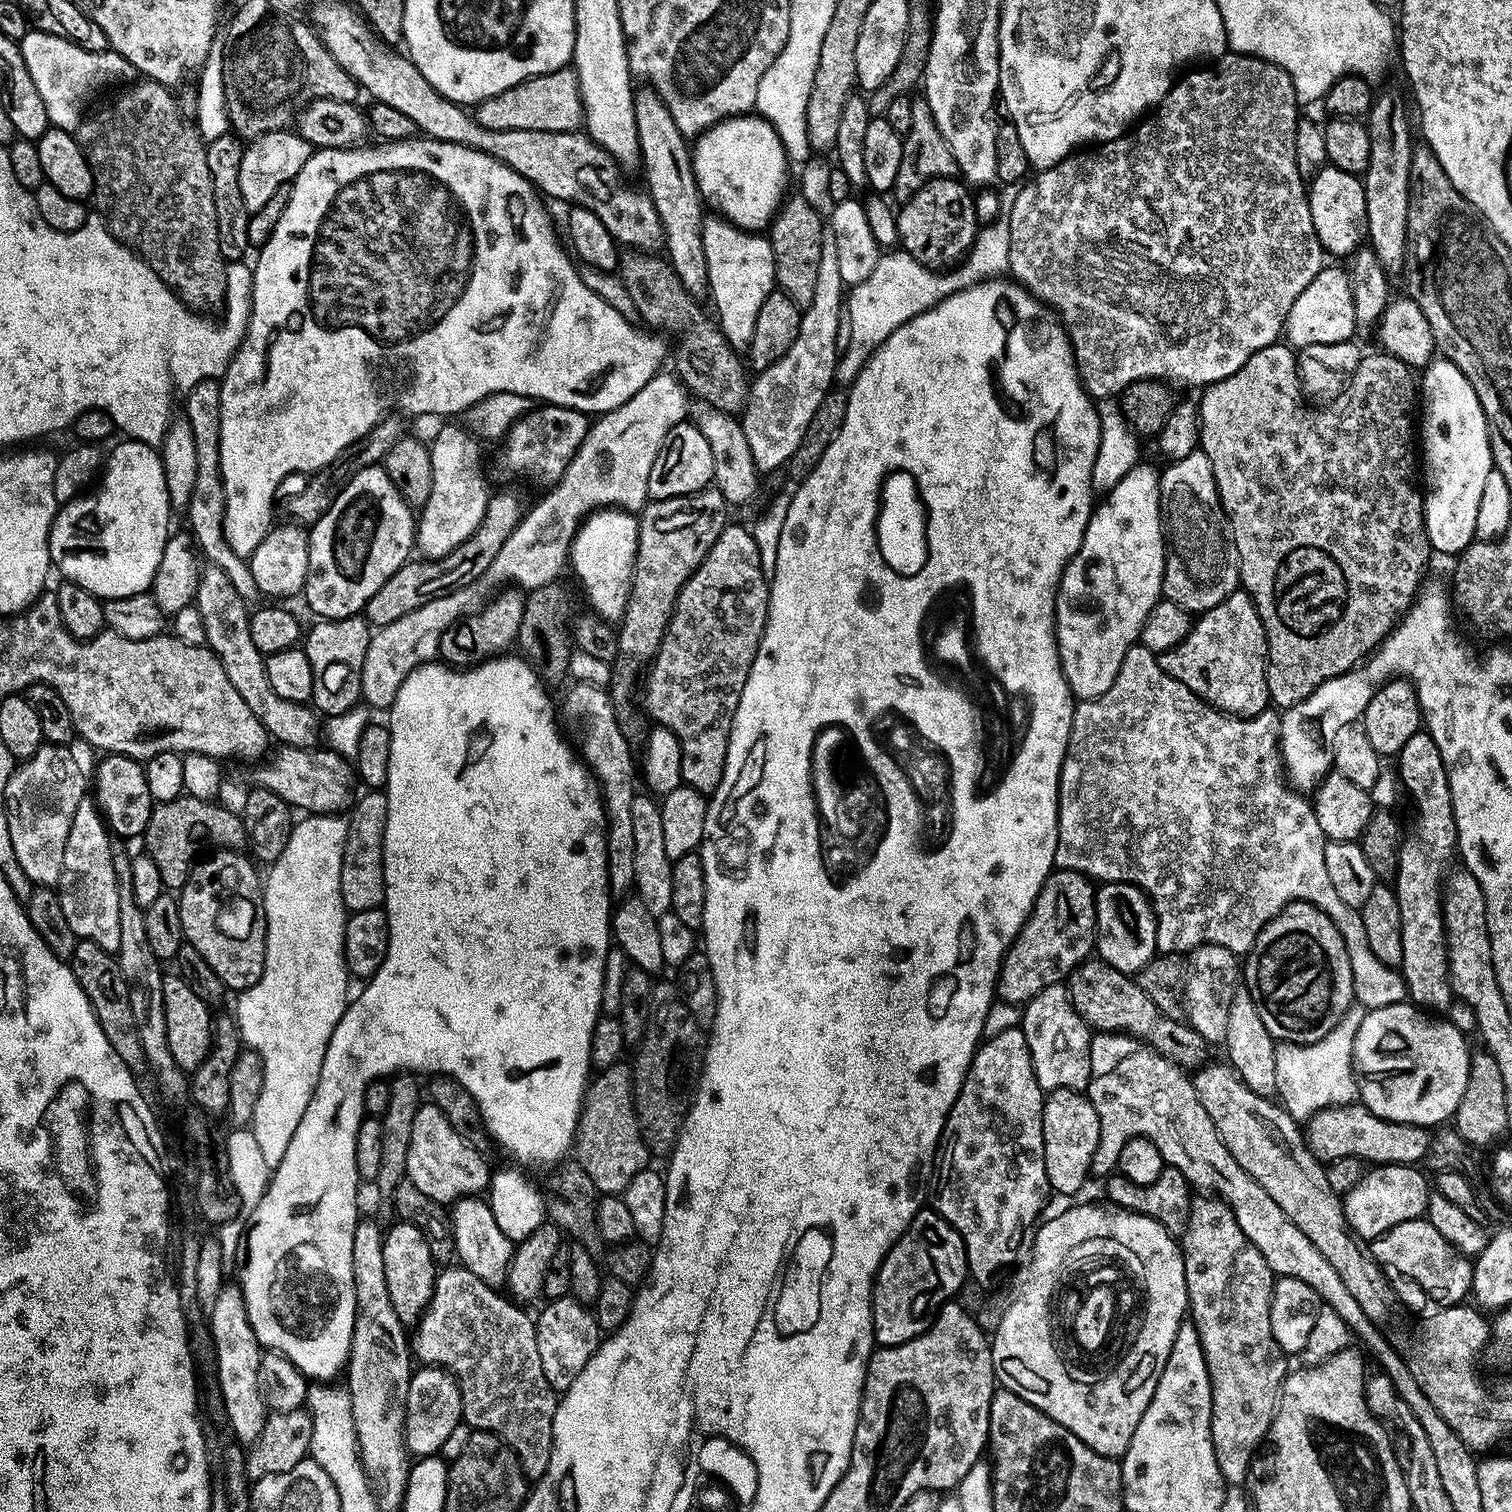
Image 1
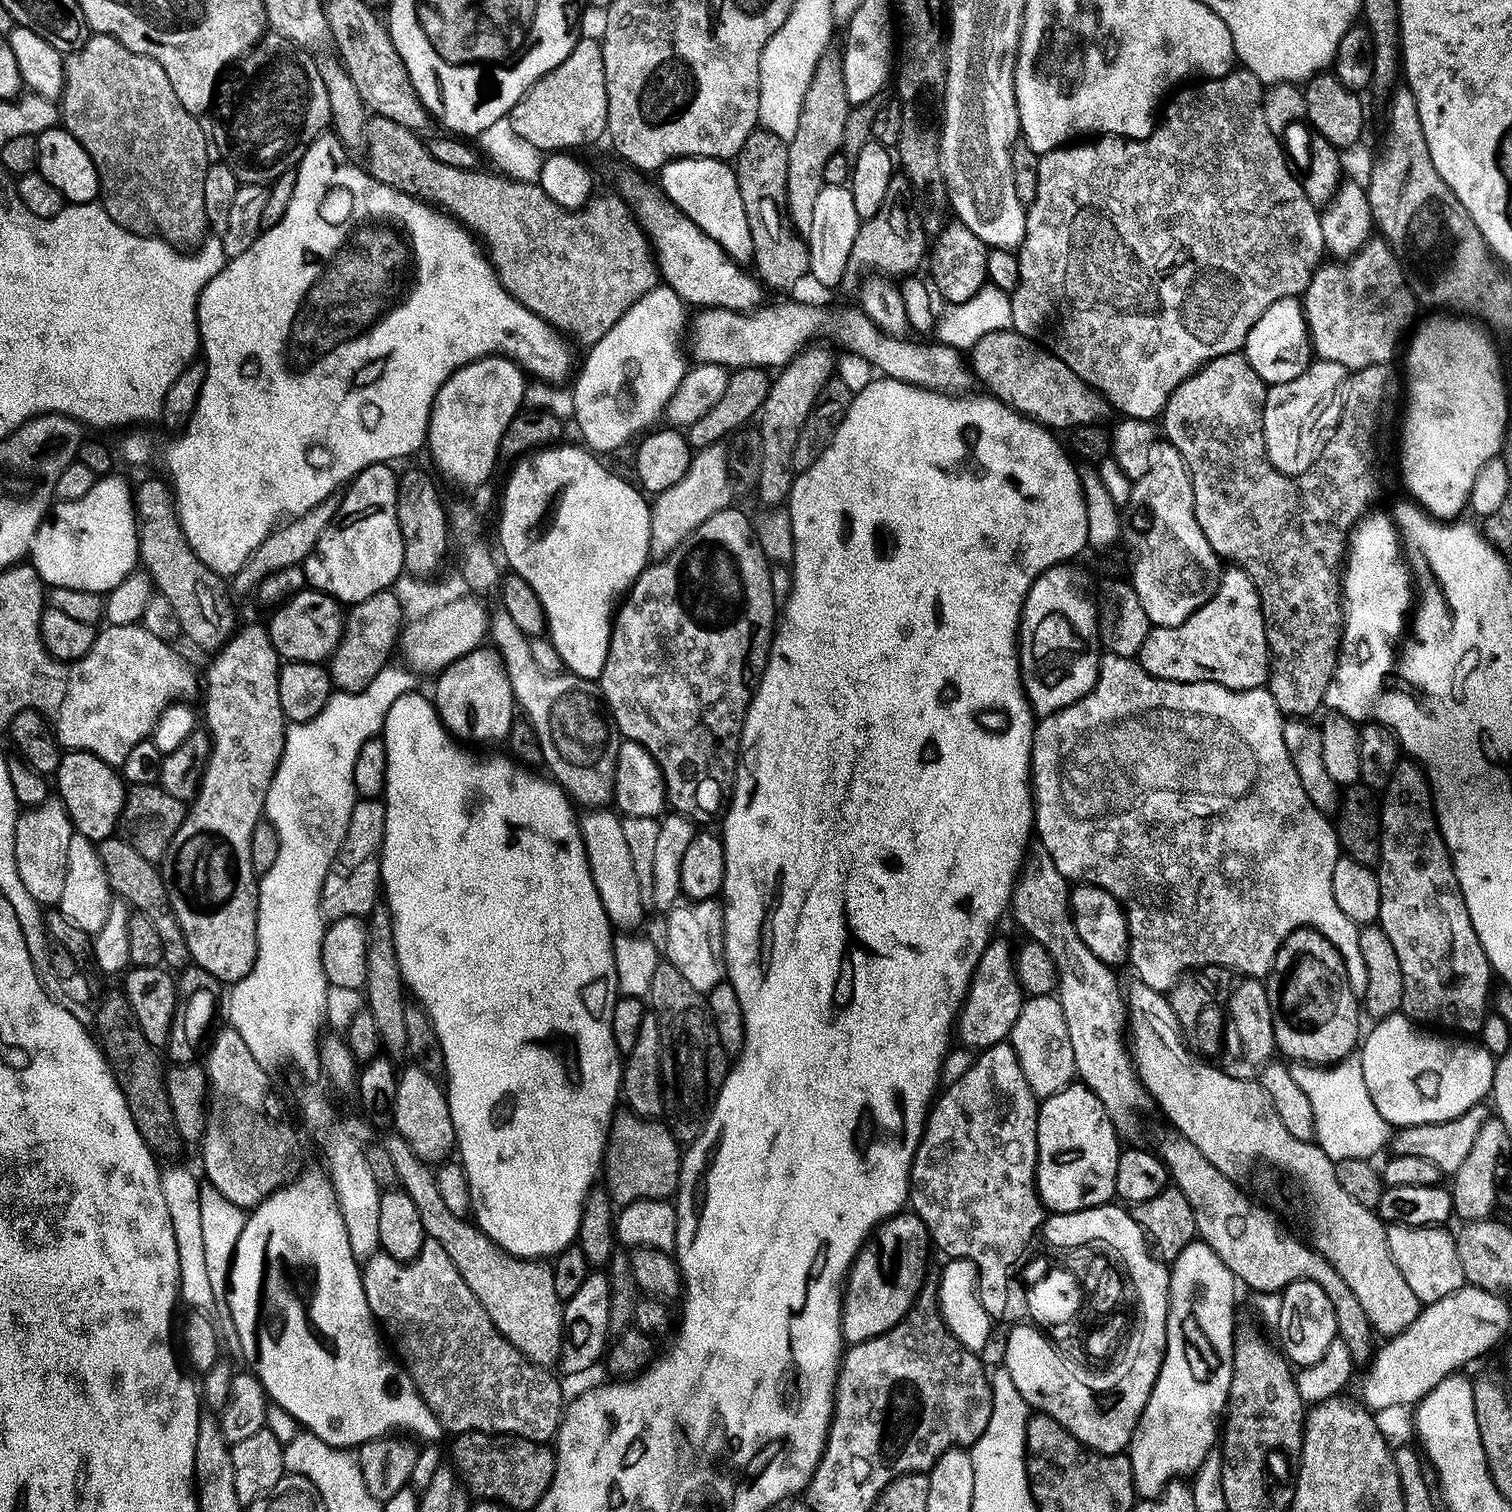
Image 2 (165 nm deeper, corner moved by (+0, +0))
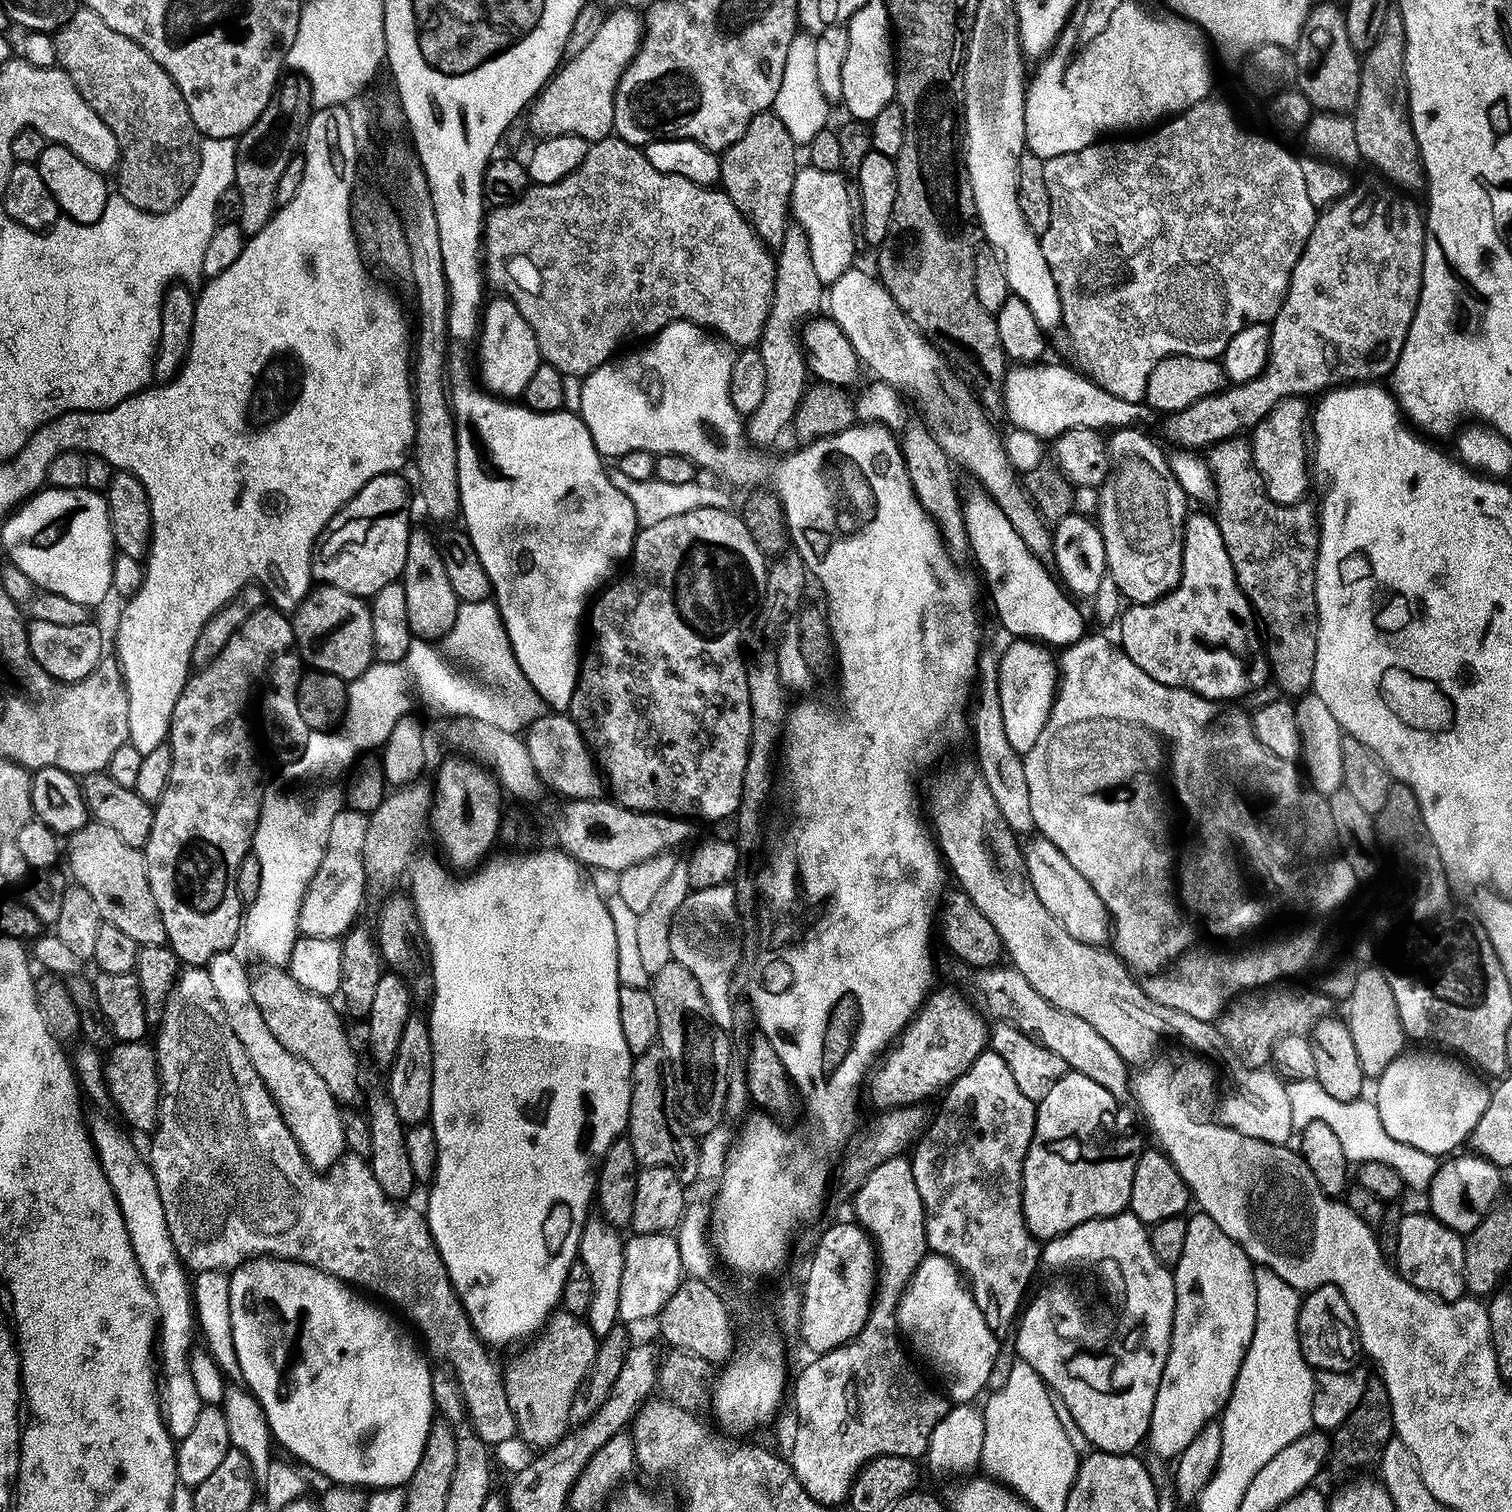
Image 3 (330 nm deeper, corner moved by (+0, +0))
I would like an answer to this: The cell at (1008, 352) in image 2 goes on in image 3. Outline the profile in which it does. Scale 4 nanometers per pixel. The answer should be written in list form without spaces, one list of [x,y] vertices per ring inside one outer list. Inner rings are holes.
[[[1375,179],[1349,187],[1317,215],[1314,230],[1310,230],[1310,238],[1292,271],[1288,293],[1278,314],[1270,321],[1268,364],[1259,376],[1204,396],[1163,419],[1164,434],[1177,447],[1209,449],[1222,440],[1237,437],[1243,428],[1255,428],[1279,400],[1308,398],[1311,392],[1320,394],[1333,386],[1353,382],[1376,382],[1381,379],[1379,376],[1387,372],[1389,375],[1395,369],[1420,301],[1426,220],[1415,202],[1404,197],[1407,195],[1403,191],[1383,179]]]

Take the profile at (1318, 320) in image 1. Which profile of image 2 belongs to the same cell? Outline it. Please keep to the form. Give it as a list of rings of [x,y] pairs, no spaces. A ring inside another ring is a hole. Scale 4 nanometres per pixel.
[[[1287,296],[1274,302],[1274,306],[1270,306],[1266,310],[1266,314],[1262,314],[1262,318],[1258,318],[1258,322],[1254,322],[1250,334],[1246,334],[1246,342],[1242,351],[1250,362],[1250,366],[1254,366],[1254,374],[1258,374],[1258,378],[1262,378],[1264,383],[1269,386],[1291,382],[1293,378],[1298,378],[1298,374],[1307,370],[1308,365],[1314,360],[1314,353],[1308,338],[1308,323],[1304,321],[1304,309],[1301,301],[1295,296]]]

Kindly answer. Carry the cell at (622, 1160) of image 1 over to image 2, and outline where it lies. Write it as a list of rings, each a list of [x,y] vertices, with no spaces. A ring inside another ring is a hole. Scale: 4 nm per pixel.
[[[619,1109],[612,1117],[608,1147],[604,1153],[608,1181],[606,1187],[613,1203],[623,1206],[635,1200],[663,1200],[671,1197],[680,1181],[682,1148],[667,1123]]]

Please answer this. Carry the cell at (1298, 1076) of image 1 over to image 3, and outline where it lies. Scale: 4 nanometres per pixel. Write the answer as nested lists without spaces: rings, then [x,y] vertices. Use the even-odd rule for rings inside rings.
[[[1292,1082],[1288,1084],[1288,1093],[1292,1095],[1292,1111],[1298,1114],[1301,1121],[1321,1120],[1334,1130],[1338,1142],[1342,1142],[1342,1154],[1350,1162],[1357,1165],[1366,1162],[1386,1162],[1404,1180],[1405,1189],[1423,1193],[1428,1183],[1434,1178],[1438,1167],[1437,1157],[1405,1142],[1394,1141],[1386,1134],[1380,1121],[1376,1105],[1371,1099],[1361,1098],[1350,1102],[1338,1102],[1338,1098],[1330,1098],[1326,1090],[1322,1090],[1315,1082]]]

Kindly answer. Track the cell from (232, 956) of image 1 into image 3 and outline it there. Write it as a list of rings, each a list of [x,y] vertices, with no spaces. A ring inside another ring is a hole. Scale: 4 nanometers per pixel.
[[[265,606],[254,611],[254,614],[247,618],[246,622],[242,623],[240,629],[233,634],[229,642],[221,650],[213,661],[210,662],[206,667],[193,671],[189,675],[188,681],[184,683],[184,689],[182,694],[178,698],[178,702],[174,706],[174,714],[172,715],[172,727],[168,729],[168,739],[166,741],[169,748],[172,749],[172,769],[168,775],[168,787],[164,789],[162,798],[155,805],[155,820],[154,826],[150,832],[150,838],[147,844],[144,845],[142,851],[144,854],[144,860],[148,864],[148,873],[150,874],[150,890],[154,890],[154,902],[158,902],[158,910],[162,914],[162,926],[166,926],[166,934],[168,935],[167,946],[171,948],[174,954],[177,956],[179,963],[184,966],[204,966],[207,965],[208,961],[214,958],[214,954],[219,952],[229,951],[233,947],[232,943],[237,939],[238,941],[242,936],[242,921],[244,919],[244,914],[246,911],[246,905],[240,900],[239,890],[238,890],[238,872],[239,868],[242,866],[243,859],[246,858],[250,852],[252,846],[252,838],[256,834],[256,825],[260,823],[260,812],[264,809],[264,797],[266,795],[266,787],[264,788],[264,783],[268,780],[268,775],[272,772],[272,763],[276,760],[276,751],[284,744],[284,727],[288,724],[288,716],[290,720],[290,713],[294,708],[294,701],[296,699],[296,687],[300,684],[300,677],[302,675],[302,661],[300,658],[300,652],[296,648],[296,643],[294,642],[294,630],[292,629],[291,619],[287,615],[283,616],[278,609],[272,608],[272,606]]]

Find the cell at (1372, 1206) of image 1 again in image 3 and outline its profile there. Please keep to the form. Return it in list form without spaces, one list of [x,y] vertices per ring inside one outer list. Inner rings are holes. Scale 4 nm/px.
[[[1456,1154],[1445,1159],[1437,1167],[1434,1178],[1428,1183],[1426,1189],[1426,1197],[1428,1196],[1426,1208],[1433,1218],[1445,1224],[1450,1230],[1467,1234],[1475,1230],[1478,1222],[1482,1222],[1484,1215],[1491,1212],[1497,1203],[1496,1195],[1500,1192],[1502,1172],[1483,1156],[1460,1155]]]

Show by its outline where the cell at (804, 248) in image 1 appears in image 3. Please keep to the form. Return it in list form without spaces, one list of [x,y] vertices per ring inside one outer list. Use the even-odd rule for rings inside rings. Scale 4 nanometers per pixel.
[[[775,111],[758,113],[746,126],[746,134],[738,138],[720,156],[722,190],[734,206],[748,219],[756,237],[769,249],[779,250],[790,227],[792,179],[796,177],[798,146],[790,138],[790,130],[782,126]]]

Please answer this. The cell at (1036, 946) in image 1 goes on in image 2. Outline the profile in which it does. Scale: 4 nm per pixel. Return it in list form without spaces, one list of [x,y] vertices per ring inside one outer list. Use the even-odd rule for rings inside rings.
[[[999,938],[989,940],[982,958],[978,958],[978,966],[968,983],[968,993],[964,996],[954,1025],[959,1043],[973,1050],[1005,1043],[1011,1037],[1014,1022],[1018,1022],[1025,999],[1026,994],[1020,989],[1016,977],[1013,949],[1008,949],[1007,942]]]

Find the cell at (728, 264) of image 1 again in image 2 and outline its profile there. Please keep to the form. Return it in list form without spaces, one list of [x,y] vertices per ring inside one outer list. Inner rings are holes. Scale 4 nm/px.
[[[680,156],[659,168],[658,183],[669,202],[686,213],[707,236],[714,238],[731,260],[741,266],[752,264],[754,242],[750,238],[750,222],[746,206],[742,206],[735,167],[727,159]]]

